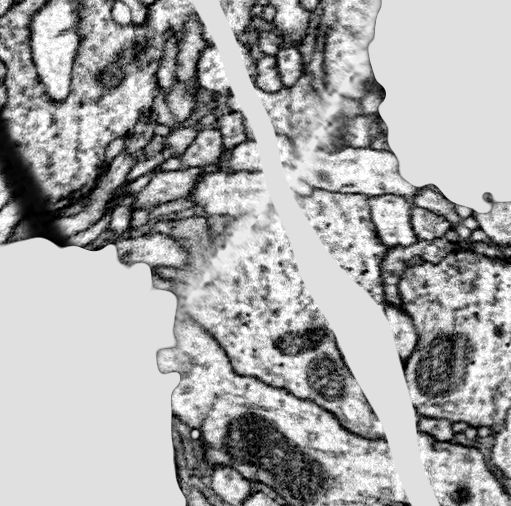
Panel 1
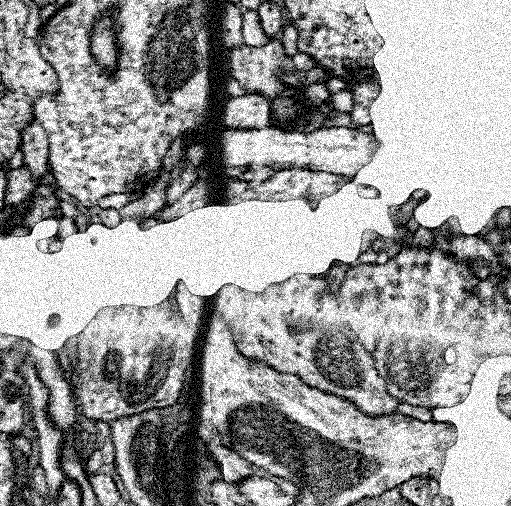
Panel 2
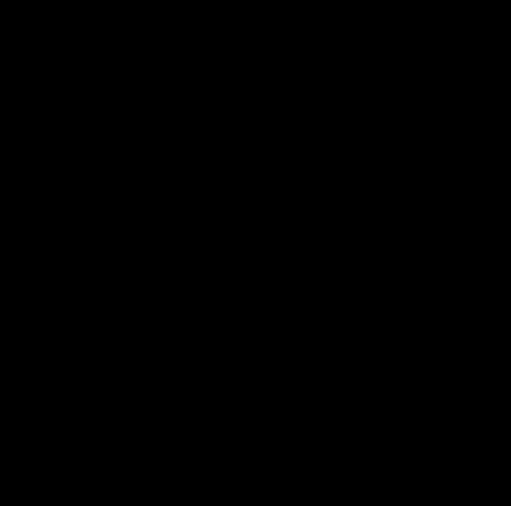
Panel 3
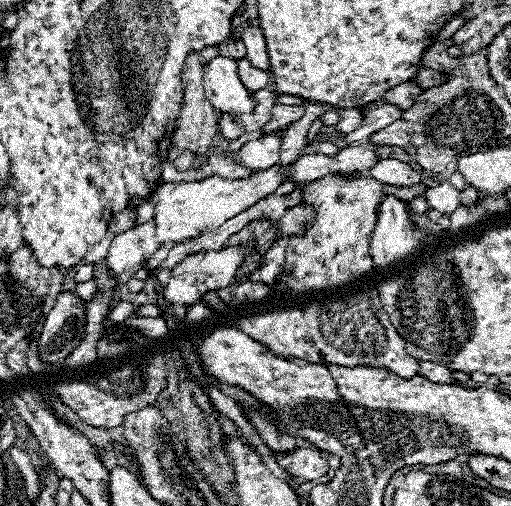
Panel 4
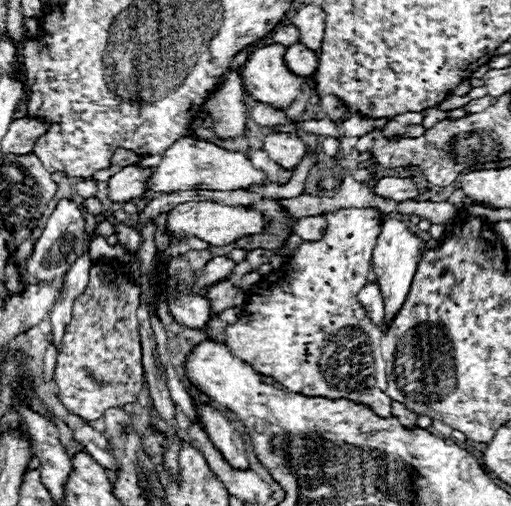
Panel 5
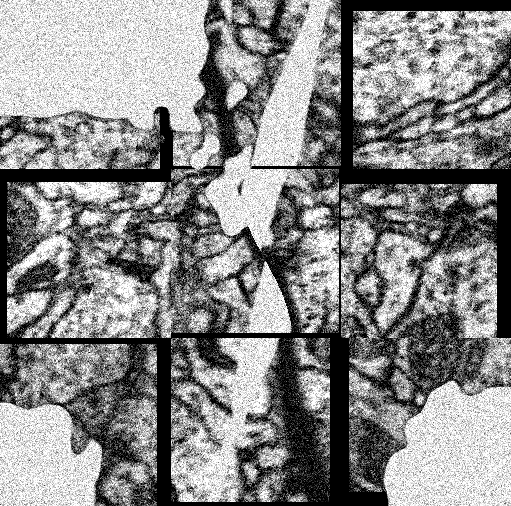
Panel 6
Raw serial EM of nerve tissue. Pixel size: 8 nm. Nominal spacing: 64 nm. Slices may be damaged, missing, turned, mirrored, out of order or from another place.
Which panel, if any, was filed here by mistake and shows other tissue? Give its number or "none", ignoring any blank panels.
none

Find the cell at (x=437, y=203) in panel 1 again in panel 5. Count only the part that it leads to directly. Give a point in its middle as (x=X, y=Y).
(x=401, y=189)

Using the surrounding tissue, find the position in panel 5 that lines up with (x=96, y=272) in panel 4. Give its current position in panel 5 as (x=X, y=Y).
(x=103, y=191)

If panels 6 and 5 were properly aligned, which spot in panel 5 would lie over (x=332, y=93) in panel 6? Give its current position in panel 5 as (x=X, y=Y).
(x=343, y=103)

